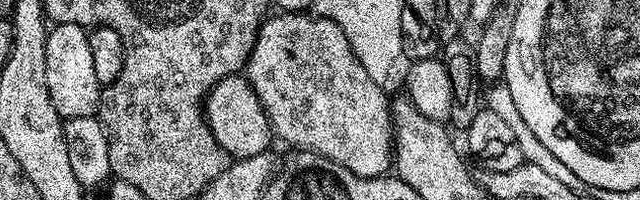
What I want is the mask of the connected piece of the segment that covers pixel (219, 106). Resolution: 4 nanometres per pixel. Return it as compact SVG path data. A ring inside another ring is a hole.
M241 74L224 77L204 96L206 124L212 129L212 137L230 156L231 160L247 159L264 153L271 146L272 132L270 122L260 105L260 97L252 85Z

